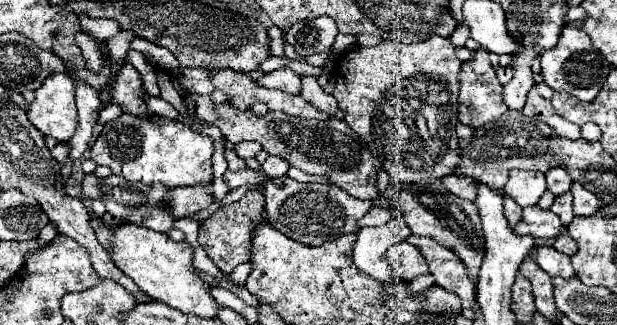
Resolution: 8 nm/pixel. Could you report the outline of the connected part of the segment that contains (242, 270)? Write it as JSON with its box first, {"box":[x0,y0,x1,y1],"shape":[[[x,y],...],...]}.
{"box":[229,262,251,286],"shape":[[[245,262],[245,264],[239,264],[235,270],[233,270],[233,274],[229,276],[229,280],[235,284],[235,286],[245,286],[245,280],[247,280],[247,274],[249,274],[249,270],[251,270],[251,264],[249,262]]]}

